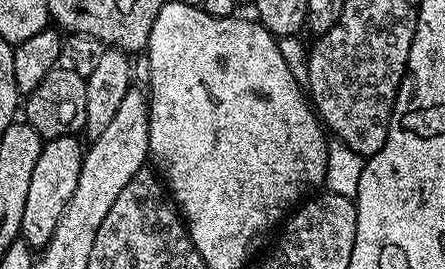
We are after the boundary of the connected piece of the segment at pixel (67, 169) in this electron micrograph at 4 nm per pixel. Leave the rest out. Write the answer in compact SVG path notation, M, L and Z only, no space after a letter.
M77 135L55 137L44 140L39 161L35 161L35 170L31 172L31 185L27 185L27 205L23 205L23 221L20 238L30 247L43 249L51 241L59 219L71 201L71 193L75 193L75 185L79 185L83 143Z

